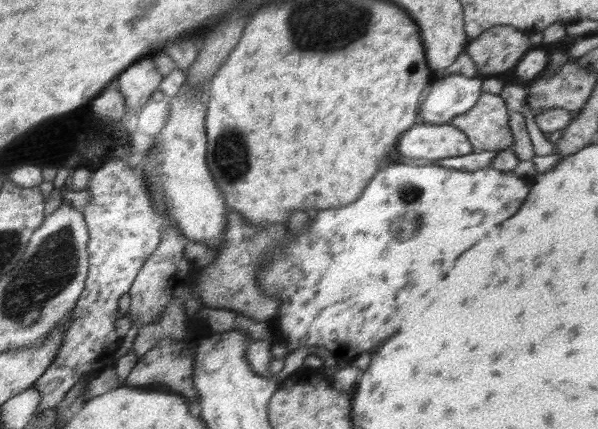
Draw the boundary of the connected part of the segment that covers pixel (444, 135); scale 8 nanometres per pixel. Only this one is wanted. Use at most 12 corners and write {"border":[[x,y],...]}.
{"border":[[450,123],[413,125],[396,149],[430,163],[474,152]]}

